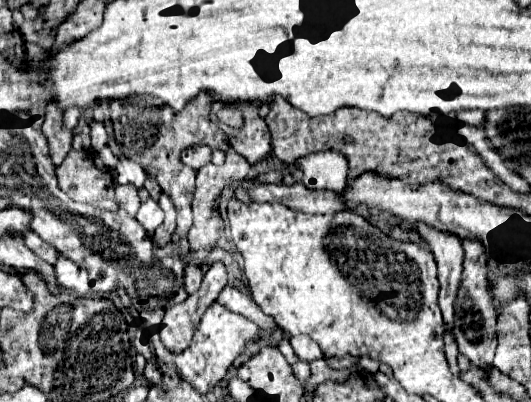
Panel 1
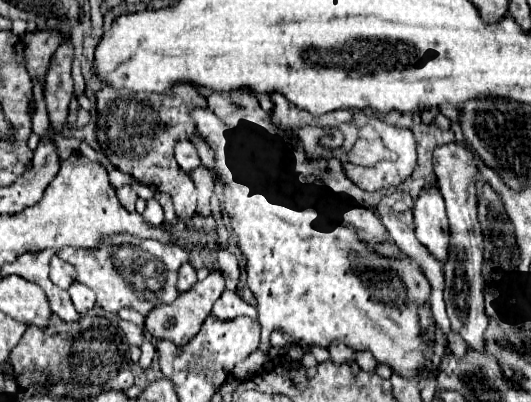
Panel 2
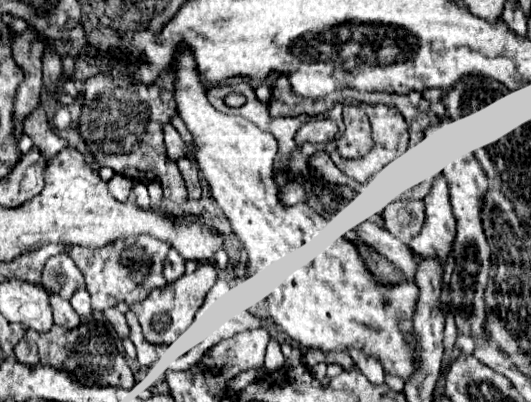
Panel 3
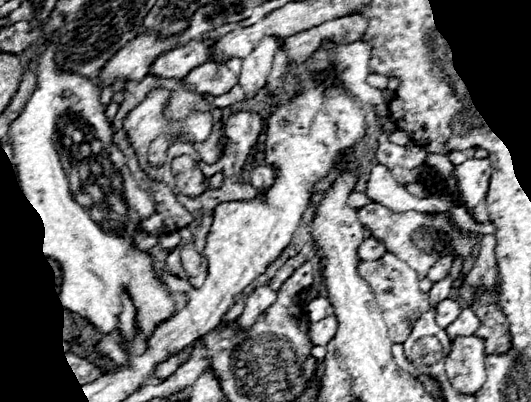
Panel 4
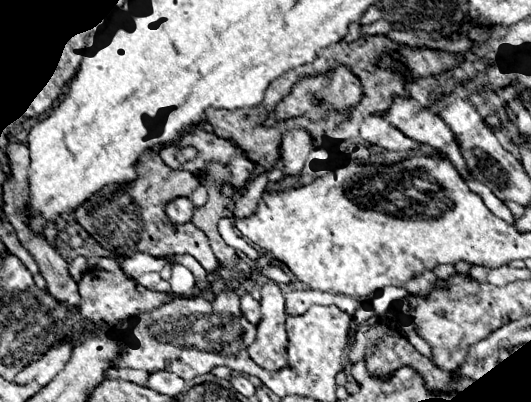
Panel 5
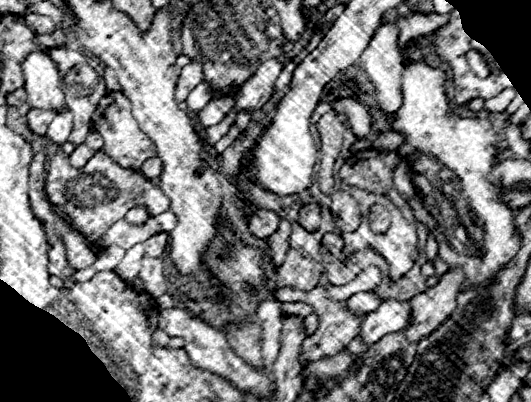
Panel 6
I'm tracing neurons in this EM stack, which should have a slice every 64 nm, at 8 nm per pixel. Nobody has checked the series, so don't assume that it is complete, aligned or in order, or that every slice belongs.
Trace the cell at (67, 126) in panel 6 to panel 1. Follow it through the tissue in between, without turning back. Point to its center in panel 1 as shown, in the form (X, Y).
(73, 276)

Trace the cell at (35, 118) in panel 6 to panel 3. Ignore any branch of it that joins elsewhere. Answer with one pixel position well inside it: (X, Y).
(63, 314)

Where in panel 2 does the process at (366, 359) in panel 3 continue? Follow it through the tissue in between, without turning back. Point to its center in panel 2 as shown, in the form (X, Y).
(366, 360)

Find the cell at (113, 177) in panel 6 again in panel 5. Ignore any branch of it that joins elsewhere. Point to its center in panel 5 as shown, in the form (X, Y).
(269, 351)

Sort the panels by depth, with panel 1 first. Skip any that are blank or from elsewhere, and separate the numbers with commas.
1, 5, 2, 3, 4, 6

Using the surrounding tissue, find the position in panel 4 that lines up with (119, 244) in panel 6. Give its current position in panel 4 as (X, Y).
(417, 182)

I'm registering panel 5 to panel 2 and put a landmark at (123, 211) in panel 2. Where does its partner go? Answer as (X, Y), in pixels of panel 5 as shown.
(157, 294)

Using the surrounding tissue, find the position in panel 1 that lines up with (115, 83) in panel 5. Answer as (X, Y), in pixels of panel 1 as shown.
(215, 17)

